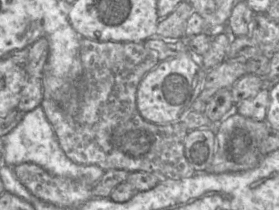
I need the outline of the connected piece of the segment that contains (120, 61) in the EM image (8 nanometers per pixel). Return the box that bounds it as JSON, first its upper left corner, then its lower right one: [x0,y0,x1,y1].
[41,38,196,180]

